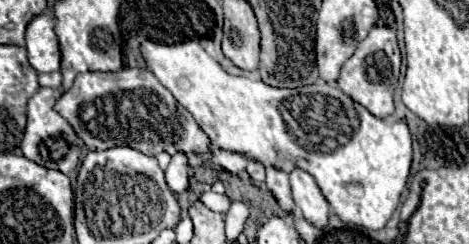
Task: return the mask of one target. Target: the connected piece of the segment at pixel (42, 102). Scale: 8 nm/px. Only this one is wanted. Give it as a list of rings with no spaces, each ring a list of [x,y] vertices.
[[[39,88],[27,102],[27,126],[25,126],[25,136],[21,142],[23,156],[45,166],[45,168],[55,168],[63,174],[69,174],[77,168],[79,156],[81,156],[81,142],[71,128],[71,124],[55,112],[55,102],[61,98],[61,92],[57,88]]]

